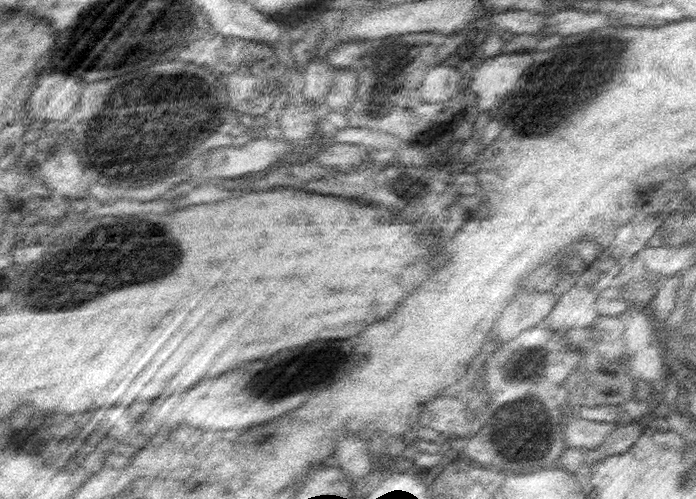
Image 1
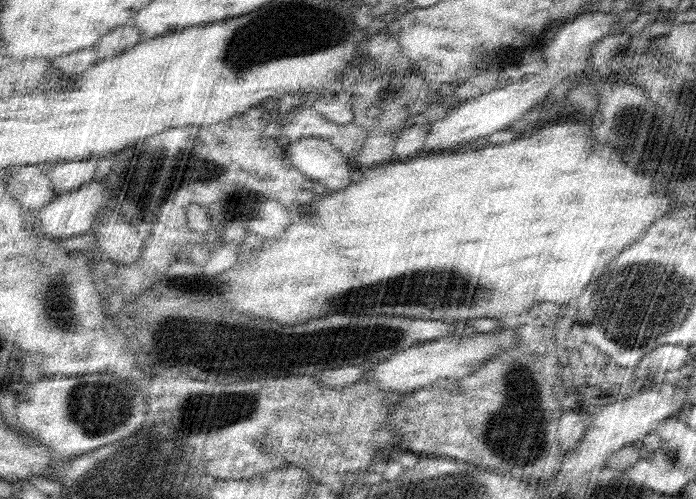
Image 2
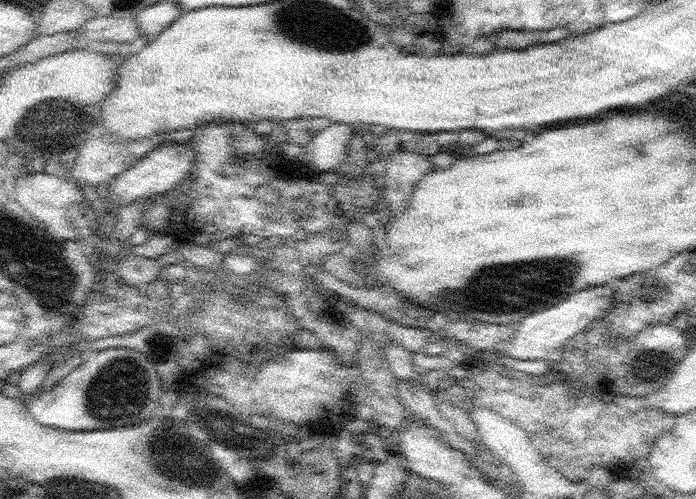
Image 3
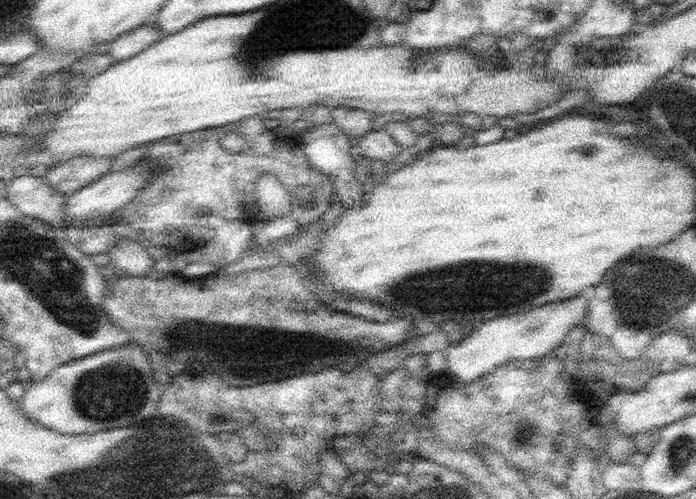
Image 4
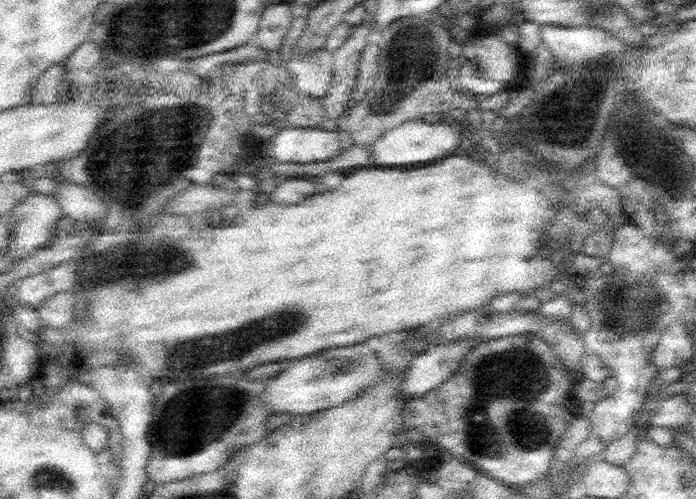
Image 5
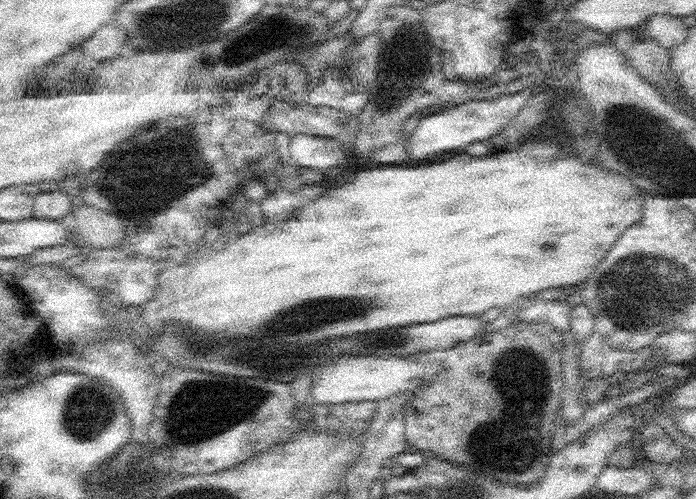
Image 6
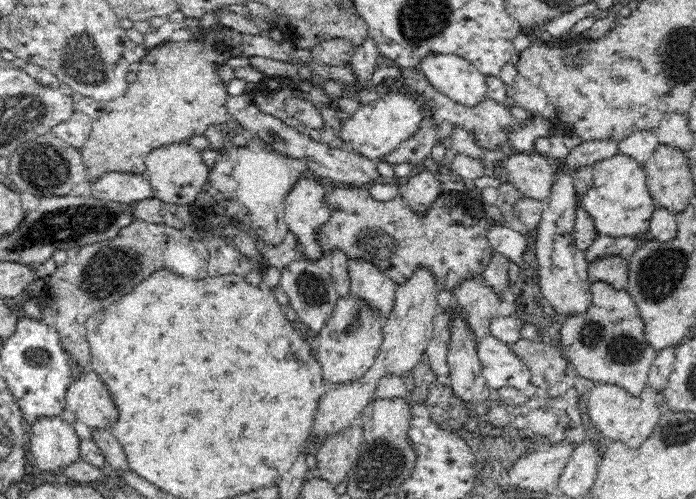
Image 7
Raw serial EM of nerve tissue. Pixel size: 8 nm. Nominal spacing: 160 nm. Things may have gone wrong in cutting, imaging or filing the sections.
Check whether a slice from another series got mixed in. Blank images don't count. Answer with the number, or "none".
7

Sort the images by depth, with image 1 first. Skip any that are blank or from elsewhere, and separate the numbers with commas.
1, 5, 6, 2, 4, 3

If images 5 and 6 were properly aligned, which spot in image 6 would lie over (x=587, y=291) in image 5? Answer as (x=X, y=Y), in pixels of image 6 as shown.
(x=591, y=282)

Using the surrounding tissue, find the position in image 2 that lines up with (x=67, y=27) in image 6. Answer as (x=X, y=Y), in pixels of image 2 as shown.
(x=64, y=35)

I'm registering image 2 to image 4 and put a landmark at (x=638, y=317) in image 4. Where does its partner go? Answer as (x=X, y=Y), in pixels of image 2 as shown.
(x=631, y=327)

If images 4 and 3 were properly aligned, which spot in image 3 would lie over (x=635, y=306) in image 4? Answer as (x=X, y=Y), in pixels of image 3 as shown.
(x=631, y=310)

